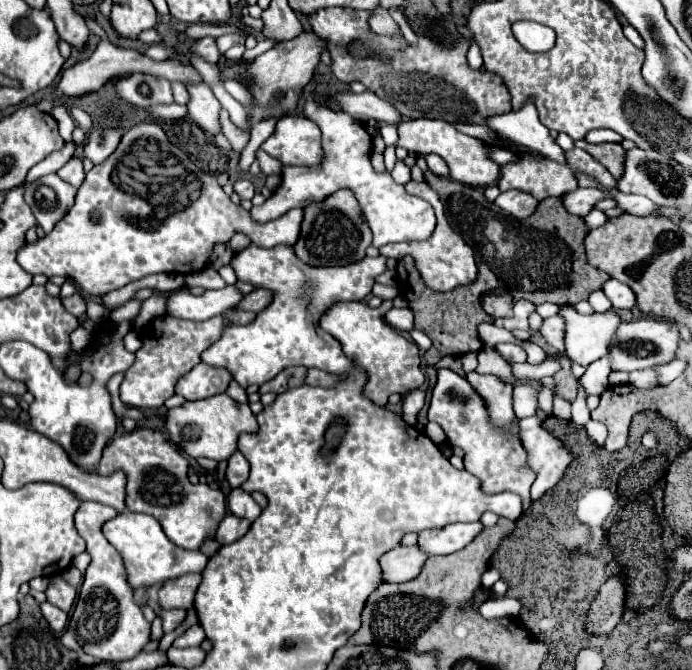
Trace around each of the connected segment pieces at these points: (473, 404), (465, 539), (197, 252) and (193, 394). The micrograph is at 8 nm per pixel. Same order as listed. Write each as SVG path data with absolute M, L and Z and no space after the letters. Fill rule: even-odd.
M441 368L437 372L437 384L433 388L433 398L429 406L429 420L437 422L445 430L449 442L465 452L465 470L481 480L481 492L495 494L499 490L512 490L521 494L523 512L530 507L530 487L535 480L535 474L527 466L525 450L517 440L517 424L513 436L503 436L501 432L495 432L487 420L487 410L483 410L483 400L479 400L467 380L453 370Z
M481 522L471 524L447 524L443 528L421 530L417 536L417 548L427 556L445 556L465 548L479 532L483 530Z
M141 122L127 128L119 142L119 148L103 164L93 166L93 170L87 172L83 184L79 186L73 208L55 224L55 228L37 242L25 242L23 248L19 248L17 262L29 274L45 274L47 278L63 276L67 280L77 280L83 292L101 296L149 274L197 272L205 268L211 248L219 242L227 242L235 232L247 234L251 242L265 248L273 248L277 244L295 244L299 238L301 222L303 210L291 210L267 224L255 224L247 210L231 202L213 174L197 172L185 154L167 140L159 124ZM169 196L173 196L175 212L169 212Z
M203 362L183 374L175 384L175 394L185 400L203 400L217 396L227 390L231 376L223 372L223 368L207 368Z

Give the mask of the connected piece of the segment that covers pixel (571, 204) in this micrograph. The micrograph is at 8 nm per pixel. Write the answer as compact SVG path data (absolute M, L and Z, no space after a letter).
M577 188L575 192L569 192L563 196L563 206L567 208L569 214L573 216L587 216L587 212L593 208L597 200L605 198L603 192L593 190L593 188Z

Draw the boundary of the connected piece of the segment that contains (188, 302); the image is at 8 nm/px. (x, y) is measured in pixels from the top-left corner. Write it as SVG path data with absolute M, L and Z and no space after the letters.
M235 286L223 290L207 290L199 296L189 290L177 290L167 298L167 314L187 320L203 321L223 314L241 300L241 292Z

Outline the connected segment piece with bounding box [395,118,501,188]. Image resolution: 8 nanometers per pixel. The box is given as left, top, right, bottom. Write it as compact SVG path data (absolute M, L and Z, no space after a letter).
M421 118L421 120L405 120L403 124L397 126L397 144L395 148L405 148L411 154L437 154L441 156L447 166L449 166L449 178L461 184L469 184L475 188L485 188L491 184L497 184L499 176L501 176L501 164L497 164L491 158L491 146L481 142L479 138L471 138L465 136L461 132L457 132L449 122L443 120L429 120L429 118Z

